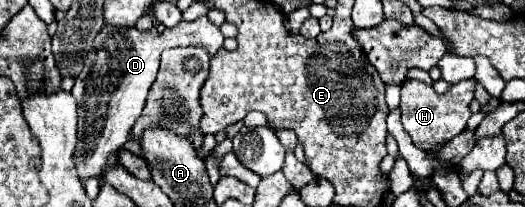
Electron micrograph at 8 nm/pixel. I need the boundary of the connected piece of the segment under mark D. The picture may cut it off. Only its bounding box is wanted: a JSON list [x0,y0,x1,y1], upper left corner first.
[71,16,225,180]

